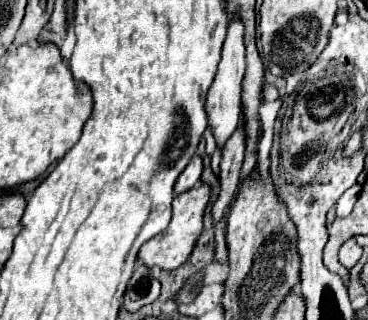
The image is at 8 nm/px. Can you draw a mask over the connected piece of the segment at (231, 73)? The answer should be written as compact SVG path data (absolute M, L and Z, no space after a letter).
M232 16L230 26L228 26L228 34L224 40L224 48L222 48L222 60L218 64L216 78L214 78L214 82L208 90L208 98L206 98L208 126L212 128L216 146L220 150L224 150L226 140L234 134L234 130L238 128L238 122L240 122L240 90L242 90L244 68L246 68L246 64L244 64L244 26L238 16Z

